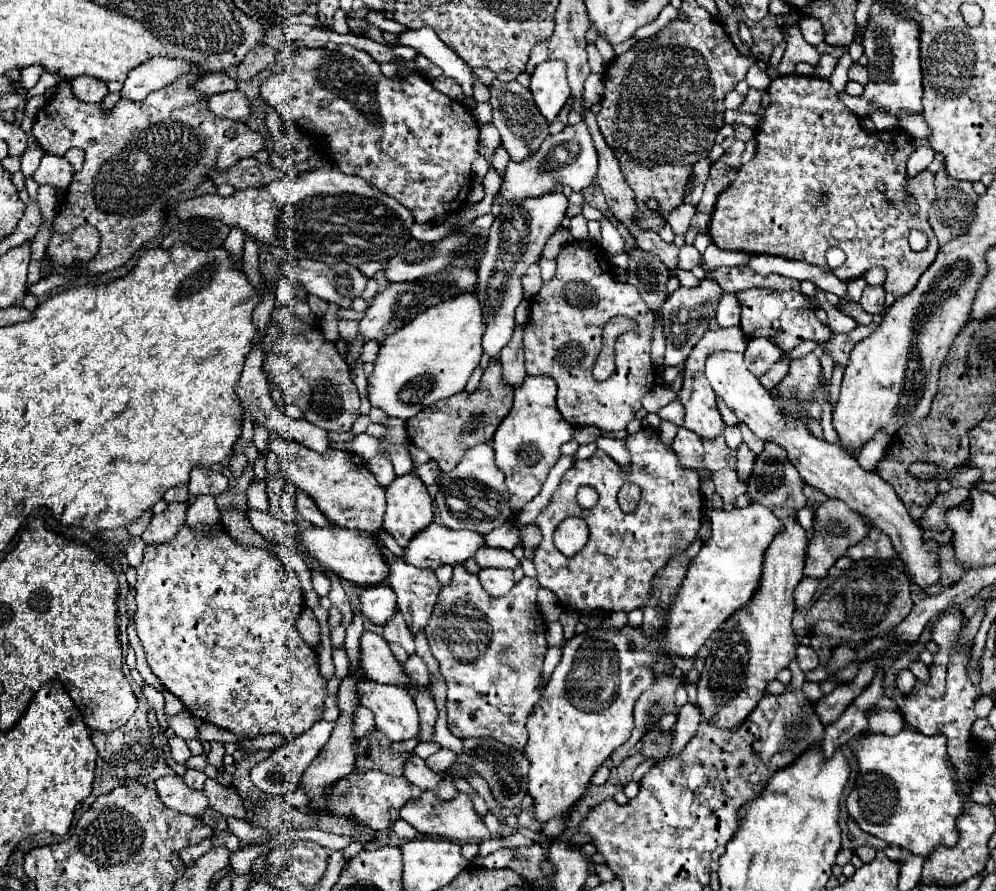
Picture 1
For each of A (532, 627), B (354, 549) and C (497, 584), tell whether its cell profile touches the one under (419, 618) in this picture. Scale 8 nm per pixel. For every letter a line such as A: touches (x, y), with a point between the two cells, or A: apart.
A: touches (432, 609)
B: touches (386, 563)
C: apart

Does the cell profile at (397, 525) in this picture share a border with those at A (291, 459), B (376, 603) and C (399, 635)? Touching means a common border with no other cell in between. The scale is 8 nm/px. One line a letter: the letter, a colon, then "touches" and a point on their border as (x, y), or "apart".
A: touches (385, 507)
B: apart
C: apart

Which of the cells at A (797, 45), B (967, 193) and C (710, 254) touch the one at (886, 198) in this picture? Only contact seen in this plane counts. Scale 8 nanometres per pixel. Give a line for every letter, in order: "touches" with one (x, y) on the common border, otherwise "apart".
A: touches (786, 74)
B: touches (928, 211)
C: touches (730, 250)

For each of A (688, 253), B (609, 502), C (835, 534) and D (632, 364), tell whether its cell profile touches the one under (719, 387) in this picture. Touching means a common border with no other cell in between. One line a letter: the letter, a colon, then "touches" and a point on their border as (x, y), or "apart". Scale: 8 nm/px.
A: apart
B: apart
C: touches (852, 509)
D: apart

